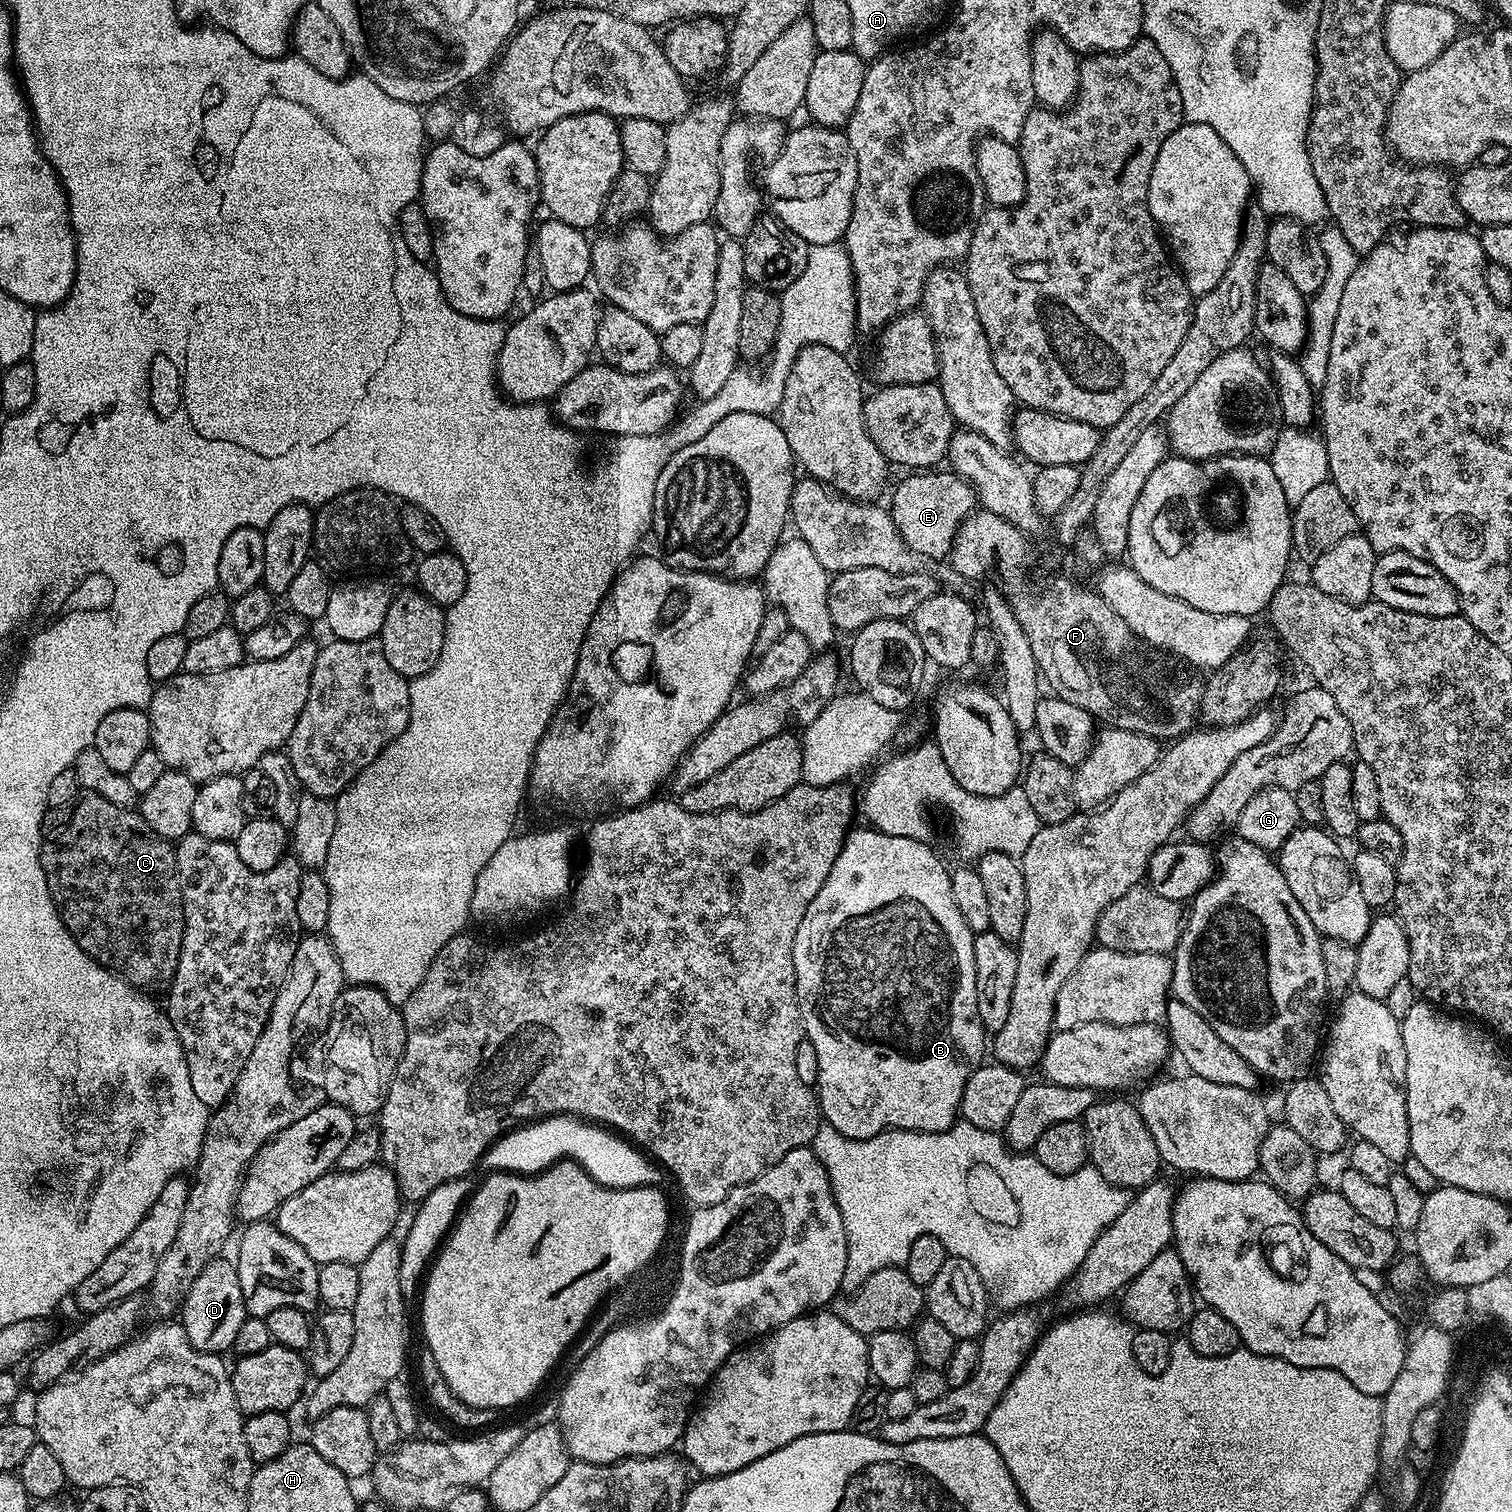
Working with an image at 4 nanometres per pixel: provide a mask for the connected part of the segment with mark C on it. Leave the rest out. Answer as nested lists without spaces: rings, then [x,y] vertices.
[[[87,790],[81,791],[79,796],[66,802],[66,806],[51,809],[45,815],[44,825],[40,827],[40,865],[46,874],[46,882],[52,895],[52,905],[56,907],[56,913],[62,918],[66,930],[70,930],[74,942],[82,946],[86,955],[97,960],[99,964],[103,964],[105,968],[111,968],[113,972],[123,976],[135,988],[149,994],[156,994],[159,988],[164,990],[171,985],[178,966],[184,933],[184,903],[180,889],[180,876],[176,872],[176,850],[169,841],[156,836],[154,830],[150,830],[148,823],[140,817],[139,811],[114,806],[114,802],[106,802],[106,798],[98,794]]]

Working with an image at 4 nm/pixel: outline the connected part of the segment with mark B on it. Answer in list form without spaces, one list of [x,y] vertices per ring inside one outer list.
[[[871,826],[853,827],[848,835],[844,837],[844,845],[838,854],[838,858],[834,862],[834,866],[830,870],[830,874],[826,878],[826,882],[822,882],[822,890],[818,890],[818,894],[814,898],[814,902],[810,902],[810,906],[806,910],[806,914],[802,918],[802,926],[798,926],[798,934],[794,938],[794,974],[796,975],[796,997],[800,1003],[800,1023],[804,1026],[805,1037],[814,1046],[814,1051],[818,1053],[818,1078],[815,1087],[818,1089],[818,1099],[820,1101],[820,1115],[830,1126],[834,1126],[834,1130],[838,1130],[838,1134],[842,1134],[846,1138],[854,1138],[855,1140],[865,1140],[879,1132],[886,1132],[890,1128],[905,1128],[911,1132],[941,1132],[946,1130],[952,1124],[955,1124],[960,1111],[960,1103],[962,1102],[962,1094],[966,1087],[967,1079],[974,1074],[976,1068],[981,1066],[986,1056],[986,1033],[983,1026],[980,1025],[978,1018],[978,1006],[976,1005],[976,983],[974,982],[974,933],[970,930],[970,926],[966,926],[966,922],[962,918],[962,913],[958,910],[958,906],[954,902],[954,893],[950,891],[950,872],[942,861],[936,857],[936,852],[931,847],[931,843],[923,840],[915,840],[914,838],[898,838],[897,836],[887,836],[884,832],[879,832],[877,828]]]

